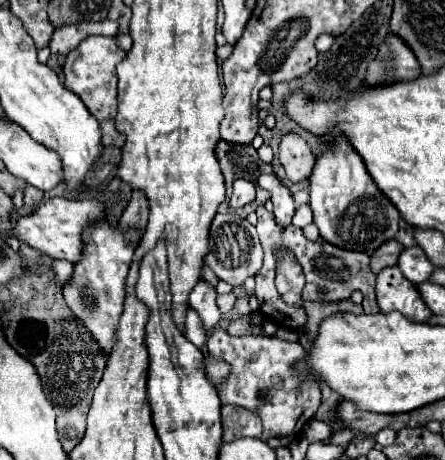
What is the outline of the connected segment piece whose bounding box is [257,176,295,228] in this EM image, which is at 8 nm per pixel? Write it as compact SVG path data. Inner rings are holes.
M261 176L261 180L257 180L257 184L271 192L271 202L275 206L275 210L273 210L275 222L281 228L289 226L293 212L295 212L295 206L293 206L293 196L289 194L287 186L277 176Z

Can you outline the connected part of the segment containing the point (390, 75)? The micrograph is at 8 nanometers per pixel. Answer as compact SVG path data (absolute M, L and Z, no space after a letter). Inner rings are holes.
M389 34L385 44L381 44L377 60L369 64L369 74L365 76L365 82L371 86L391 84L397 80L411 80L417 76L421 76L417 58L409 50L409 46L399 40L399 36Z

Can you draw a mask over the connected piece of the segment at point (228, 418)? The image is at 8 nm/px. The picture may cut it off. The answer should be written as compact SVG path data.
M221 406L223 416L223 440L231 442L237 438L261 438L261 418L241 406Z

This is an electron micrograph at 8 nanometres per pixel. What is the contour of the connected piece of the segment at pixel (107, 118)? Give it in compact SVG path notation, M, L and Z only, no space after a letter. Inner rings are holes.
M89 36L85 38L77 50L73 50L63 66L65 82L63 86L77 94L81 102L87 106L87 110L97 118L101 126L101 144L103 146L117 146L121 148L125 142L125 136L117 132L115 128L115 112L117 112L117 74L115 66L125 58L125 52L117 46L115 38L103 38L103 36Z

